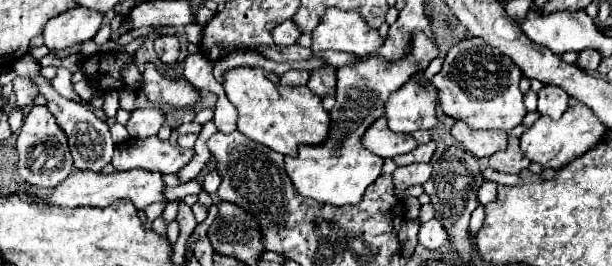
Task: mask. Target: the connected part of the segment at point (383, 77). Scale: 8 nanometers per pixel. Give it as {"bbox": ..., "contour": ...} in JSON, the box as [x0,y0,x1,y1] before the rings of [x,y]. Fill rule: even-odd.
{"bbox":[285,30,439,206],"contour":[[[415,30],[411,34],[411,48],[399,60],[385,60],[381,56],[355,58],[353,64],[337,68],[337,92],[335,106],[329,112],[331,128],[329,138],[321,146],[301,146],[297,156],[285,156],[285,170],[301,196],[313,198],[323,204],[345,206],[357,204],[363,198],[363,192],[373,184],[383,166],[383,158],[369,152],[361,144],[361,134],[377,118],[385,114],[385,102],[391,92],[401,88],[413,74],[423,72],[431,60],[439,56],[439,46],[435,40],[427,38],[423,32]]]}

